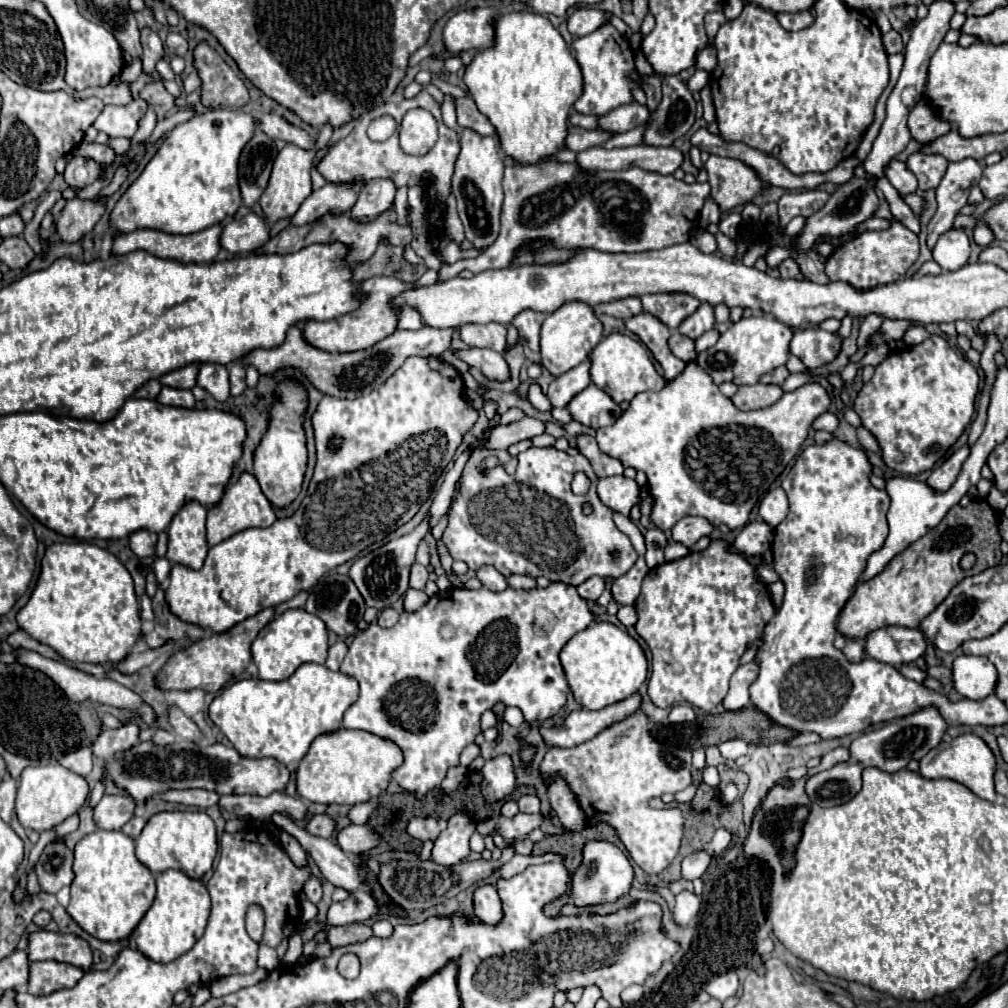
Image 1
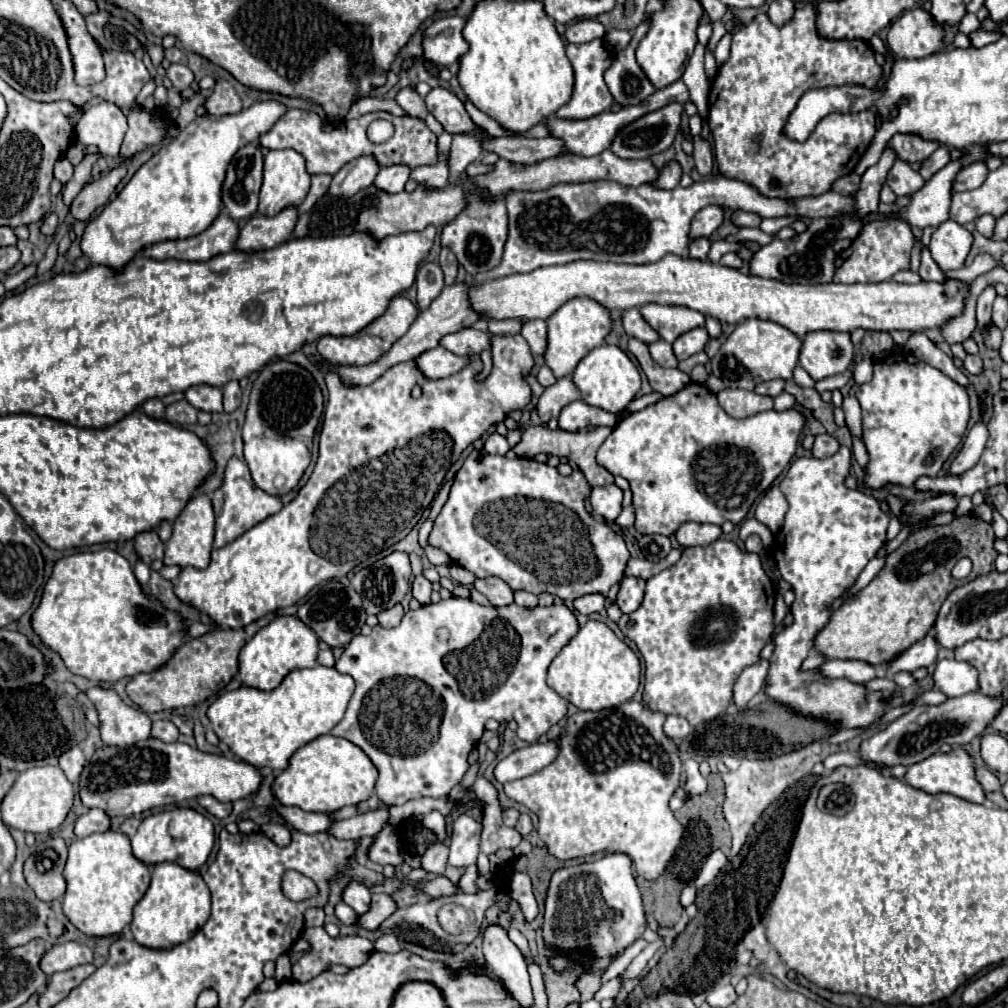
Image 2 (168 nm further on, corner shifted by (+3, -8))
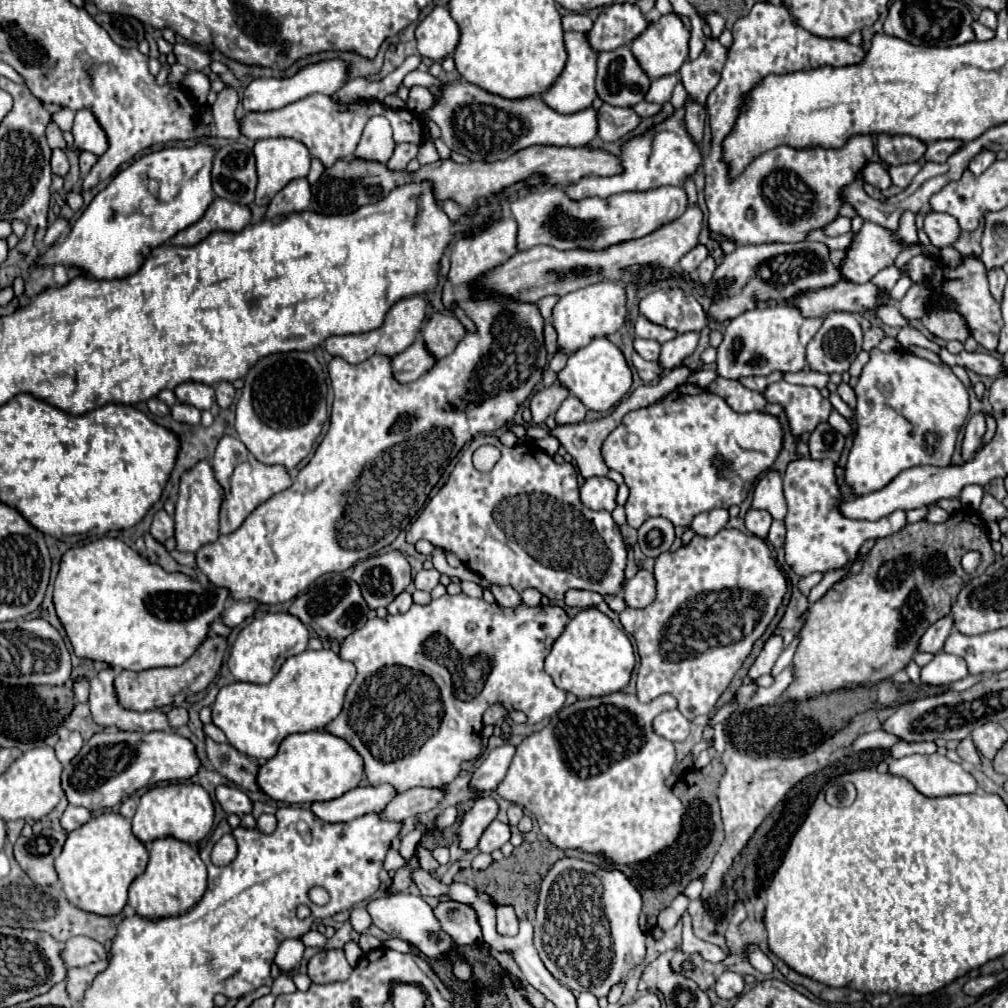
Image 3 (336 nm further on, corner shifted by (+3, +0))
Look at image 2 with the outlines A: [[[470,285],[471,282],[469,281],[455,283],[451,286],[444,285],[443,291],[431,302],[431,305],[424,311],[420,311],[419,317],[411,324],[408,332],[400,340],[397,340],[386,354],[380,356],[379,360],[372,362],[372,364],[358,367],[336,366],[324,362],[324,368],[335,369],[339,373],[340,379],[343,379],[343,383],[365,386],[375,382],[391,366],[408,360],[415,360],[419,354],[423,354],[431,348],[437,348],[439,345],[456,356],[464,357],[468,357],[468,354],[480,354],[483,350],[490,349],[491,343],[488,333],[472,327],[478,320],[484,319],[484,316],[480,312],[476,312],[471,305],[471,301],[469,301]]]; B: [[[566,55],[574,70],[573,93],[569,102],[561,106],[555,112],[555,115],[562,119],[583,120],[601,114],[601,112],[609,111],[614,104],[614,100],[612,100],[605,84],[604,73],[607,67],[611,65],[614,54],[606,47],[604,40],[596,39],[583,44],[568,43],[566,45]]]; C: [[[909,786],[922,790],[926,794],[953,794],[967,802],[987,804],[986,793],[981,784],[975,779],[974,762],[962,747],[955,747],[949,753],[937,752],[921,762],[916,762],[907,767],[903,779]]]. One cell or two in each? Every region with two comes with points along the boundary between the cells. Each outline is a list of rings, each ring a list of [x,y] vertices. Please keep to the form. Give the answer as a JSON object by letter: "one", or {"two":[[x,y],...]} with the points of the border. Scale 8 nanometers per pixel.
{"A":{"two":[[471,327],[462,327],[447,333],[438,342],[439,344]]},"B":"one","C":"one"}

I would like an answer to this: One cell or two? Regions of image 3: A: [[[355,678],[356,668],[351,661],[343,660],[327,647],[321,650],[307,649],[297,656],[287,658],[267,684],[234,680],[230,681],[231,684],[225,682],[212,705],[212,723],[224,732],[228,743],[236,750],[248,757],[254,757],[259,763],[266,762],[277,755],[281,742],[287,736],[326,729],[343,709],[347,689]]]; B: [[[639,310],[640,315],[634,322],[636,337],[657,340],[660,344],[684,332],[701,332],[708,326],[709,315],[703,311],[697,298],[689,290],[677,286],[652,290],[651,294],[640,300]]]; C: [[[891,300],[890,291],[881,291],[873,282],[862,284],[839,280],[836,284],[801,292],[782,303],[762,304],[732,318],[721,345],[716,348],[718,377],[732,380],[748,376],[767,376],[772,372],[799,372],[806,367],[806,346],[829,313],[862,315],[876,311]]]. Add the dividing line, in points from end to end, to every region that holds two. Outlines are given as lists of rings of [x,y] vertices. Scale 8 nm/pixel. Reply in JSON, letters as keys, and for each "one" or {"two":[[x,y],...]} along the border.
{"A":"one","B":{"two":[[640,315],[642,314],[655,323],[674,329],[678,333]]},"C":{"two":[[782,302],[794,306],[805,317],[823,317]]}}

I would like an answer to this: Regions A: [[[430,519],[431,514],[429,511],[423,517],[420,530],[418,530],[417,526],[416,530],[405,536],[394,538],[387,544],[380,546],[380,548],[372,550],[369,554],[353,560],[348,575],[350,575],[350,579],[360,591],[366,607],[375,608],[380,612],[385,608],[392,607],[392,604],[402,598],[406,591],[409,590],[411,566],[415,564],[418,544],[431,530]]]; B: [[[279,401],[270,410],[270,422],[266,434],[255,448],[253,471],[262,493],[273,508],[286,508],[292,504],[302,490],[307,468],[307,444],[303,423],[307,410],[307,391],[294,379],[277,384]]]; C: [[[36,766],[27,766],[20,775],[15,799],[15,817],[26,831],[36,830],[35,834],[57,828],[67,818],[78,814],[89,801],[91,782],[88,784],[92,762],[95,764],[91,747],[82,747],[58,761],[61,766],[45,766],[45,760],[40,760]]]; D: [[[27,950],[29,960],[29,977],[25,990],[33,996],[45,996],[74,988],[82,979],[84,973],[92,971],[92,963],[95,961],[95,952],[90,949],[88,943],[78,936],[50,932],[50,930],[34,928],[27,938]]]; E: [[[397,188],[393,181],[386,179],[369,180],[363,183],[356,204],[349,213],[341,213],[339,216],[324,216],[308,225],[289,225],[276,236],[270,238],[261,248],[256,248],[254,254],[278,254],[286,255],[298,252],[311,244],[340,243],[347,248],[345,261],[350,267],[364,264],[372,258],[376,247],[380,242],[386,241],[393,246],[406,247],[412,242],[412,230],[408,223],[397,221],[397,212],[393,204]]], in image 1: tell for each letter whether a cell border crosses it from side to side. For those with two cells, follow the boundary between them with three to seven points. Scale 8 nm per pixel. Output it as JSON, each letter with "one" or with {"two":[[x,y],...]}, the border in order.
{"A":"one","B":"one","C":{"two":[[61,766],[74,772],[87,778]]},"D":{"two":[[30,963],[34,960],[64,961],[85,972]]},"E":{"two":[[392,207],[387,208],[378,216],[368,221],[354,220],[349,213]]}}

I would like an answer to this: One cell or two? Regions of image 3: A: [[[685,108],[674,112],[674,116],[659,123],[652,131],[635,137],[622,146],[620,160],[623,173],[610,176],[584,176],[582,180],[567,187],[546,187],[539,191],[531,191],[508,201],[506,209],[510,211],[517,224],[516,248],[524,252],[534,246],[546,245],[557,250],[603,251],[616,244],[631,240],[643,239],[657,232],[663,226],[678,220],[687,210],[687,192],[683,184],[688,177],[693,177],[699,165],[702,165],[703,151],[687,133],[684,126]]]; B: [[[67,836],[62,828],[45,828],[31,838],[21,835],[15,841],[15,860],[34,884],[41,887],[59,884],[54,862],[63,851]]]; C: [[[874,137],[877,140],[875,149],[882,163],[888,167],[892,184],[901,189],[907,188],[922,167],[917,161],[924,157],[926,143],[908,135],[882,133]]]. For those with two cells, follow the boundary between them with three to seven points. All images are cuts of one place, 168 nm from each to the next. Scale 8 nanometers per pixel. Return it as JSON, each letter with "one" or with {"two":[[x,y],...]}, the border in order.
{"A":{"two":[[682,186],[667,184],[580,199],[571,197],[565,187]]},"B":"one","C":{"two":[[916,162],[910,161],[887,166]]}}

